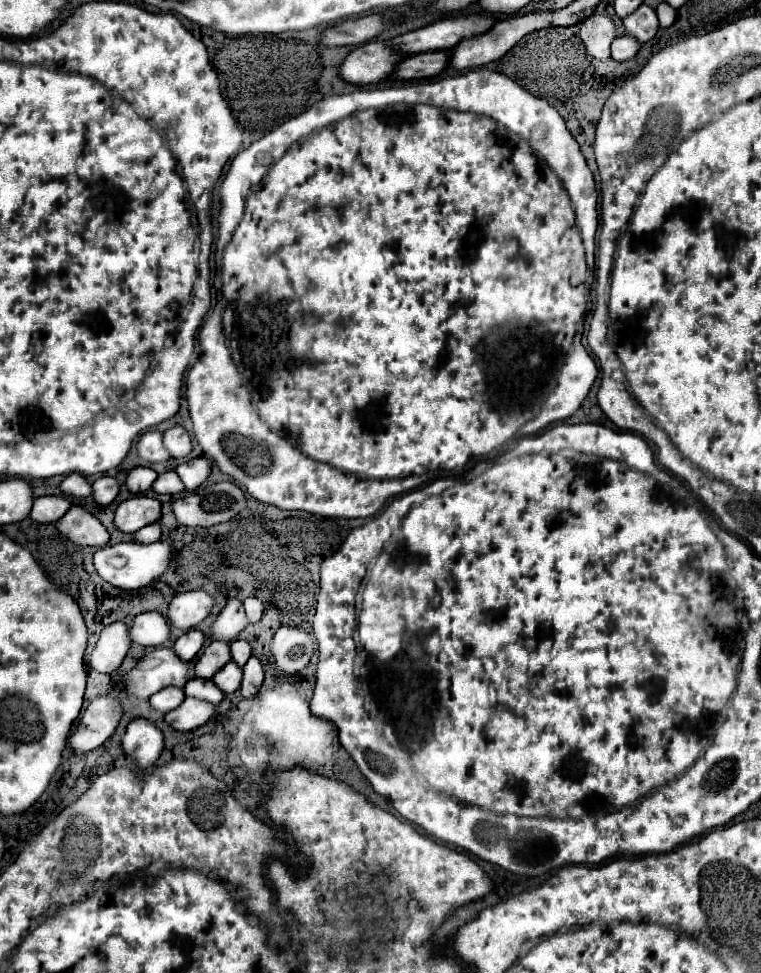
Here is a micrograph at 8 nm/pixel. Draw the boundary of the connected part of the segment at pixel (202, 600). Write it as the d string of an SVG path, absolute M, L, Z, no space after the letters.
M204 590L180 592L170 602L168 622L184 632L192 630L210 614L212 606L214 606L214 598Z

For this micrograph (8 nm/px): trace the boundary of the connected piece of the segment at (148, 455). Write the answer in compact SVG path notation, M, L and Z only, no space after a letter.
M148 430L138 440L138 454L146 462L168 462L170 454L162 442L162 432Z

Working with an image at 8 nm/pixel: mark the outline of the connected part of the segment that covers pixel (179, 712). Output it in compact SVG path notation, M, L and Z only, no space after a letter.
M186 696L178 708L174 708L172 712L168 712L164 716L164 720L174 730L186 732L186 730L194 730L194 728L206 724L214 714L216 714L216 706L212 706L210 702Z

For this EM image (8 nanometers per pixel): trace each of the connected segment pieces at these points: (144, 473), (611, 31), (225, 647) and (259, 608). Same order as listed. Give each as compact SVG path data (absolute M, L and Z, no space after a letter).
M138 466L134 470L128 472L128 478L126 478L126 486L132 494L144 494L146 490L152 488L154 480L158 478L158 474L152 470L152 468L144 468L144 466Z
M592 14L580 22L580 38L586 50L598 60L610 58L610 44L616 36L616 26L610 16Z
M214 640L214 642L204 650L204 654L200 656L200 660L198 660L198 664L196 664L196 676L200 676L200 678L212 678L212 676L214 676L222 666L226 666L230 660L232 660L230 644Z
M246 598L244 600L244 610L246 610L246 616L248 616L250 622L258 622L262 618L264 604L258 598Z

